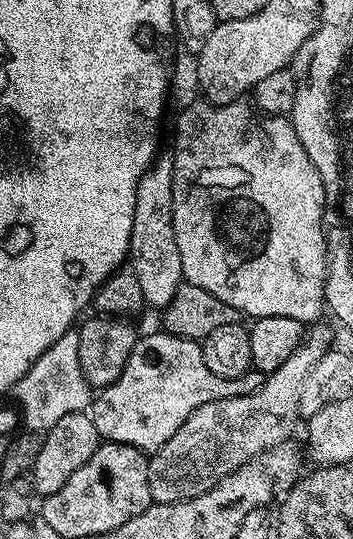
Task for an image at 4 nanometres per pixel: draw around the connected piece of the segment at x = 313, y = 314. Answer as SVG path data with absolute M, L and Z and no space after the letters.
M206 99L194 101L178 117L174 125L174 178L172 179L172 227L176 231L176 247L180 247L180 263L182 275L187 285L204 287L216 299L224 299L232 307L236 307L243 315L250 319L260 317L295 317L303 323L314 323L324 313L326 304L326 226L323 225L324 183L320 179L320 171L308 159L304 151L304 143L294 130L294 124L285 116L272 117L259 115L253 104L239 99L226 105L211 104Z

